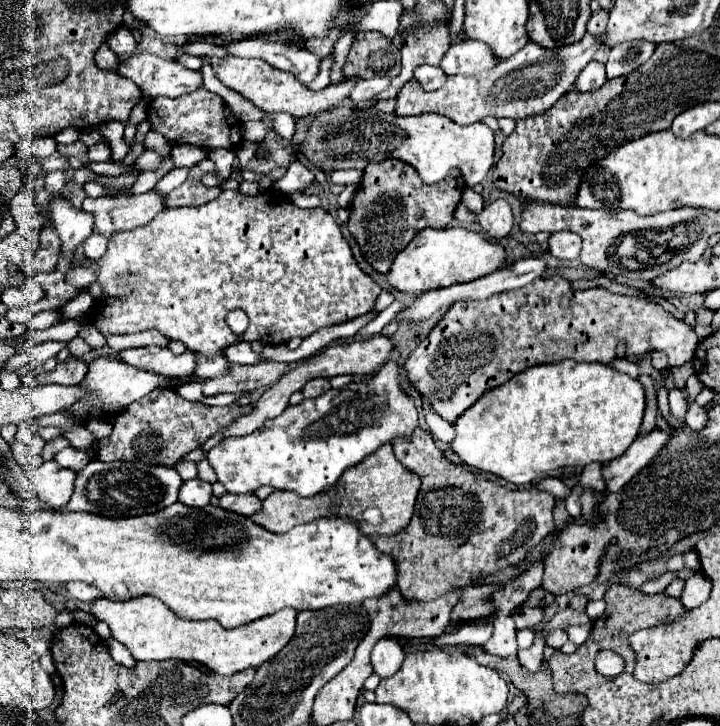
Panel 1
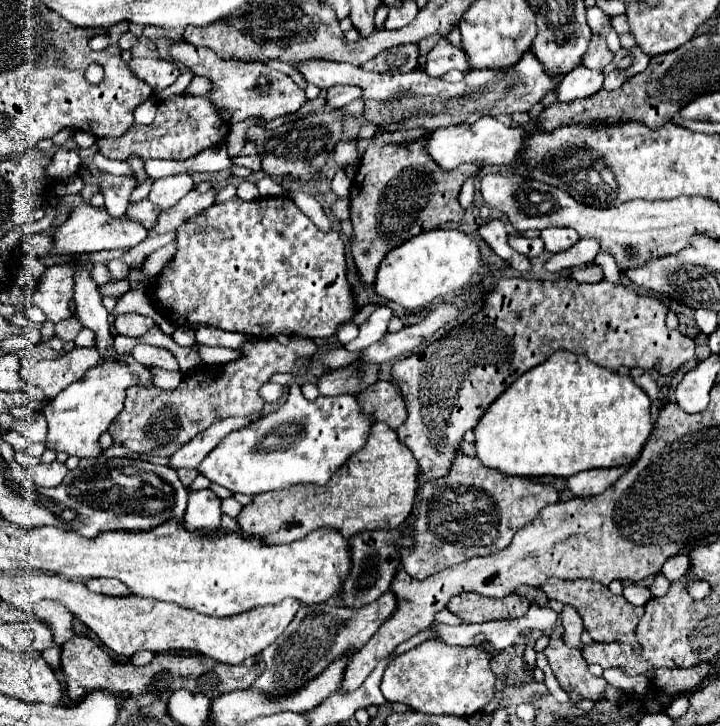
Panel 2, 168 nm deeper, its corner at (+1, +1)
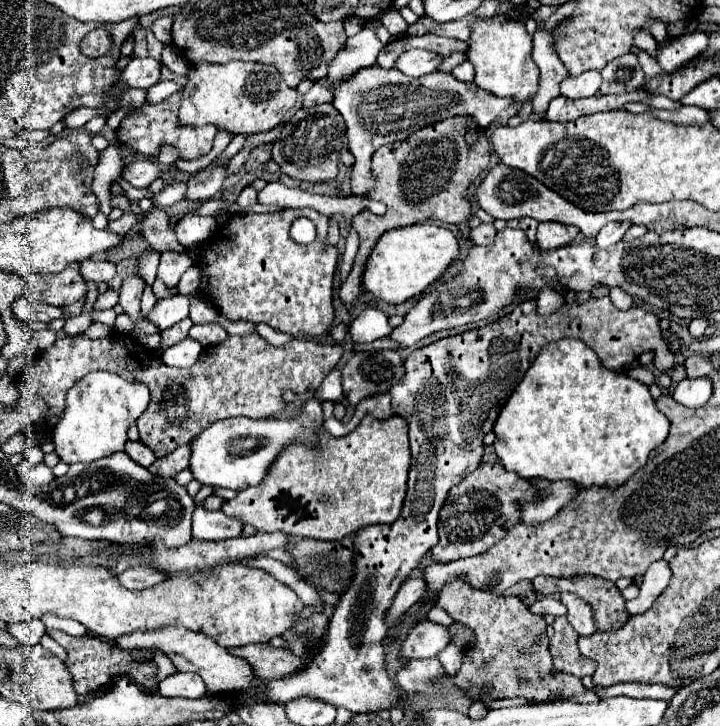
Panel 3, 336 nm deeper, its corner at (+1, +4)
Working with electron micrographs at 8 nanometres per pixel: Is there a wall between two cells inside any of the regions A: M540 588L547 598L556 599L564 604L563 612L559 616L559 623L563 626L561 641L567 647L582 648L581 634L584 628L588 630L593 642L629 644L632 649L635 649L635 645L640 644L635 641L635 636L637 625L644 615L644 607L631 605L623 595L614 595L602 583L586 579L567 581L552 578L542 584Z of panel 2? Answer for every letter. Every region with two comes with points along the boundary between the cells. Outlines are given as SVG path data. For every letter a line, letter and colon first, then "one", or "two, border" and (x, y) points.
A: two, border (564, 604), (569, 604), (576, 611), (582, 618), (584, 627)

